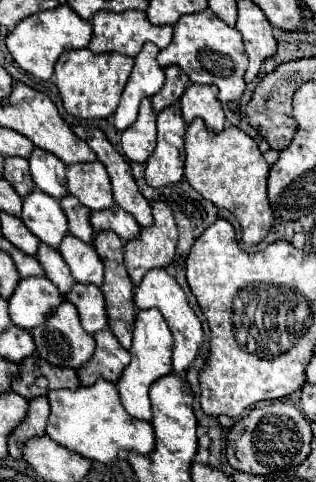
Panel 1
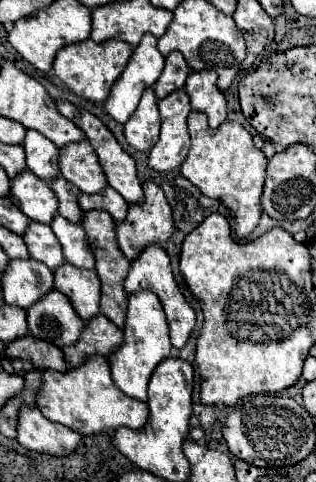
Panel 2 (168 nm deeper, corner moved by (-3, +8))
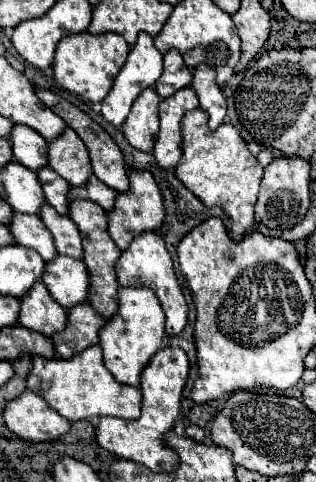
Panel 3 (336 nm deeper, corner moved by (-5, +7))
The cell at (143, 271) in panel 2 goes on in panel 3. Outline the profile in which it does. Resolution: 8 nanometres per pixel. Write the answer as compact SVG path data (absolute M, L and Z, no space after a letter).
M143 233L143 235L135 237L135 241L129 245L129 249L125 249L121 253L115 271L117 271L117 279L119 279L121 287L149 287L155 291L155 295L159 297L161 307L165 311L165 317L167 317L167 327L165 327L167 335L175 337L183 331L183 327L187 325L189 307L187 307L183 291L177 283L171 255L169 255L167 247L163 245L163 237L159 233Z

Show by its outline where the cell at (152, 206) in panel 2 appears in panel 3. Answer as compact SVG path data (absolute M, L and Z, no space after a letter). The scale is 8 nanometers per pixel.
M131 171L129 175L131 189L127 193L119 193L115 201L115 209L107 213L109 219L109 235L117 243L121 251L125 251L135 237L139 237L145 231L159 231L165 221L165 207L161 191L149 171Z

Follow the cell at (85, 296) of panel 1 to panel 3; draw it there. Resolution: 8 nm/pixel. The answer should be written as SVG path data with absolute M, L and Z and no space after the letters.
M57 255L55 261L45 263L43 283L53 299L65 309L73 309L75 305L85 303L89 297L87 267L79 259Z

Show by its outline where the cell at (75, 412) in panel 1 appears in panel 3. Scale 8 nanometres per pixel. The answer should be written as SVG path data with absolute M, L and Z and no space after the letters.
M99 345L85 349L73 359L43 359L33 357L33 369L27 377L27 387L47 401L67 421L87 421L93 417L121 417L137 419L141 415L141 391L131 385L121 385L103 365L103 351Z

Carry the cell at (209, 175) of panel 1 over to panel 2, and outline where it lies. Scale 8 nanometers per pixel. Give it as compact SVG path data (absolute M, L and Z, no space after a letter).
M203 112L189 114L189 134L191 148L181 164L181 174L197 186L205 196L223 202L231 214L235 216L235 234L237 238L245 238L257 226L263 210L261 210L261 190L267 168L265 154L255 148L251 134L239 124L225 120L217 130L211 130Z

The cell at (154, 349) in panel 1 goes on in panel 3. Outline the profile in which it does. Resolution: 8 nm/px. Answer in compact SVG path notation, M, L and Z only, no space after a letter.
M119 287L119 311L107 321L105 329L101 329L101 349L103 349L103 361L105 367L111 371L111 375L131 387L139 387L141 373L151 361L151 357L163 349L163 337L165 337L165 315L161 309L161 303L157 295L147 287Z

